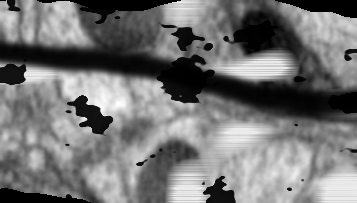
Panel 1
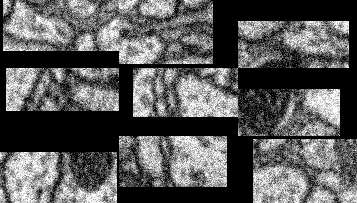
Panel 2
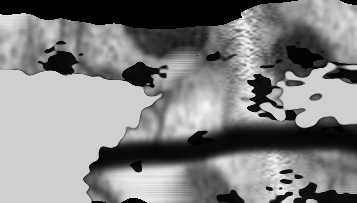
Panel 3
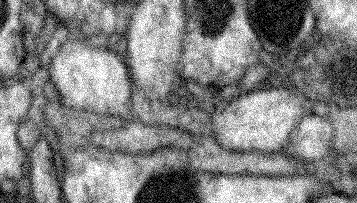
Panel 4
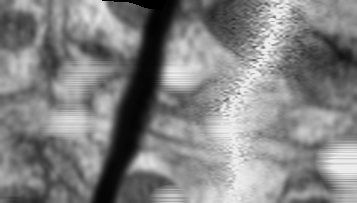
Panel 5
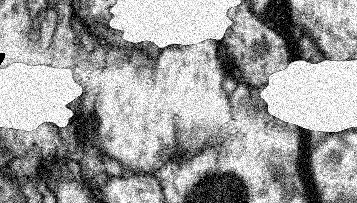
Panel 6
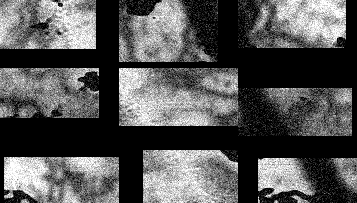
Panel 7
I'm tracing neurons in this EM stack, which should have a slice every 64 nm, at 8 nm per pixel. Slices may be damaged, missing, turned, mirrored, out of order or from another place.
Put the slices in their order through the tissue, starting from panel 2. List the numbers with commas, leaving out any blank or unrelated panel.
2, 4, 7, 5, 1, 3, 6

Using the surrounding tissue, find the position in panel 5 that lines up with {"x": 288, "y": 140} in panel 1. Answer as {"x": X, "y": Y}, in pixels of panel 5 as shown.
{"x": 261, "y": 160}

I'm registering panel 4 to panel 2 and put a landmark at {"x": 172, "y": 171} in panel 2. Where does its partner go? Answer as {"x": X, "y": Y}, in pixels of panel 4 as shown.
{"x": 65, "y": 188}

